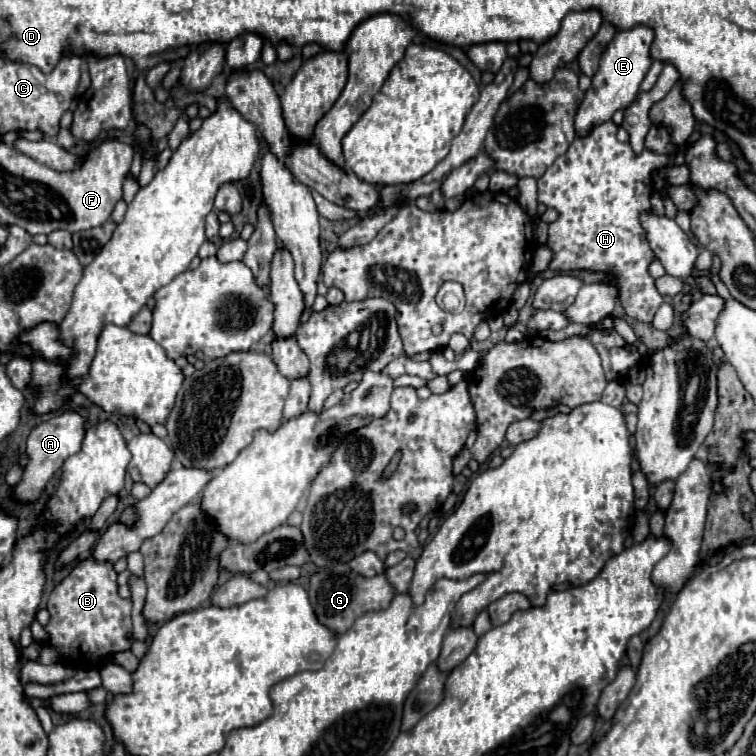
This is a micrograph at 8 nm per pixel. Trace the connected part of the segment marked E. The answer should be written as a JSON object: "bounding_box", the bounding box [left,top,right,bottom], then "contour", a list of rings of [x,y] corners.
{"bounding_box":[576,25,654,135],"contour":[[[636,25],[632,29],[624,29],[614,35],[614,39],[606,45],[602,53],[600,67],[592,77],[592,85],[586,91],[582,105],[578,107],[576,113],[578,135],[586,135],[592,129],[592,125],[612,119],[614,111],[626,109],[636,99],[638,87],[652,65],[652,55],[650,55],[652,43],[654,43],[654,31],[646,25]]]}

